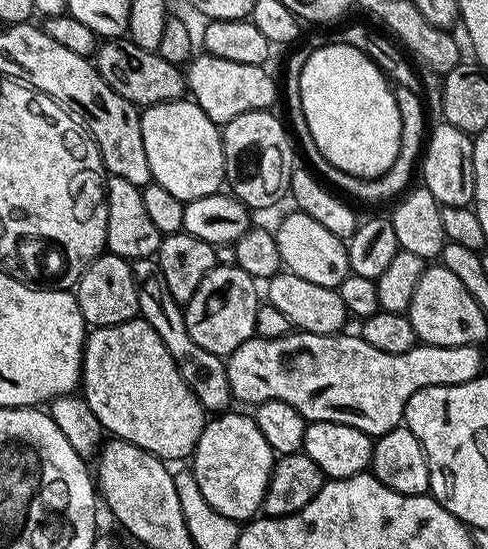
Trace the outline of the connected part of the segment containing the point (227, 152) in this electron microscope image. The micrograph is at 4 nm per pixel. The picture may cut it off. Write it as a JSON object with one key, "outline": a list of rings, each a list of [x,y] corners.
{"outline":[[[254,109],[252,113],[237,115],[237,119],[228,121],[221,129],[226,184],[228,186],[231,184],[230,192],[251,211],[273,208],[282,197],[288,196],[291,188],[291,171],[296,164],[295,149],[291,146],[291,137],[287,134],[286,127],[273,114],[271,111]]]}

